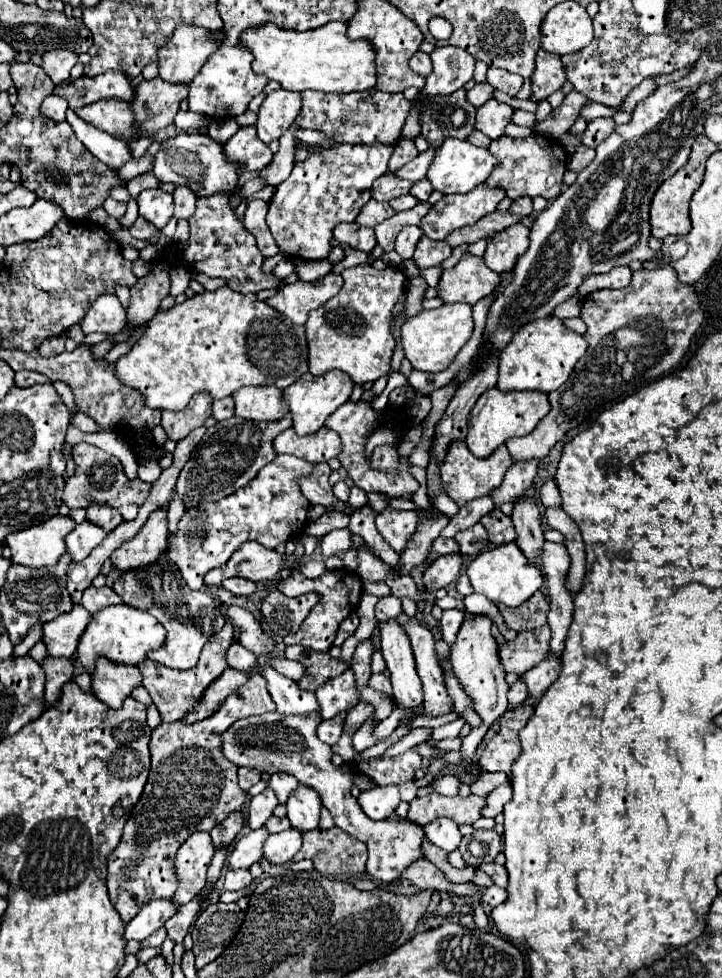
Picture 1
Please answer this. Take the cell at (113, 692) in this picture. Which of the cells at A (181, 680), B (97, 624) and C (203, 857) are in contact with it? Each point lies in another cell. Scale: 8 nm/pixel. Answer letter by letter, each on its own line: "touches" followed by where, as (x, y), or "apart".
A: touches (140, 673)
B: touches (112, 661)
C: apart

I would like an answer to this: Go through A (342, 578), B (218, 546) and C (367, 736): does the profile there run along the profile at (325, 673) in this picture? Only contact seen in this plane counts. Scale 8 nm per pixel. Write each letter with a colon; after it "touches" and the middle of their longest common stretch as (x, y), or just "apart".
A: touches (305, 647)
B: apart
C: apart

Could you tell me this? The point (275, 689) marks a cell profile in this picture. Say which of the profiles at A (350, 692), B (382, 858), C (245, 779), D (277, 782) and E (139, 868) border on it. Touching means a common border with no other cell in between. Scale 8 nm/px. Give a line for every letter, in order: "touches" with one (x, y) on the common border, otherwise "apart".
A: touches (316, 701)
B: touches (296, 714)
C: apart
D: apart
E: touches (267, 689)

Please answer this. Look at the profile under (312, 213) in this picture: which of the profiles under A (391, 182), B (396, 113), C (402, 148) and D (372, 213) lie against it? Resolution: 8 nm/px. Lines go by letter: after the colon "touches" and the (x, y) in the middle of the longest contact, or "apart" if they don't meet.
A: touches (372, 183)
B: touches (365, 145)
C: touches (390, 157)
D: touches (361, 207)

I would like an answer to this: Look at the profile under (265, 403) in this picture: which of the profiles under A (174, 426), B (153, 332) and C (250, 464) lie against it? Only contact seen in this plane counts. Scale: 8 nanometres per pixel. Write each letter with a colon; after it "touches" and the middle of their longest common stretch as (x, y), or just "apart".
A: apart
B: touches (258, 385)
C: touches (261, 420)

